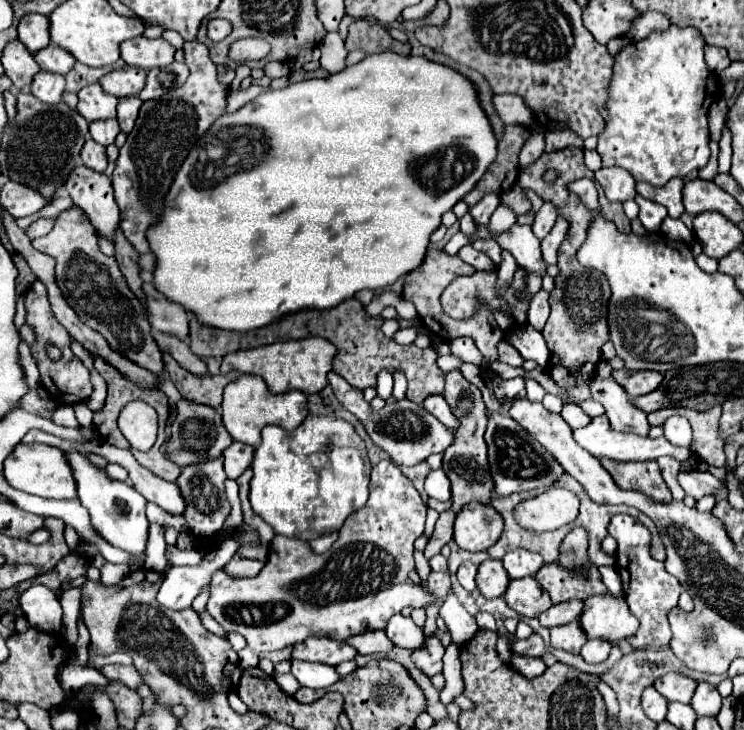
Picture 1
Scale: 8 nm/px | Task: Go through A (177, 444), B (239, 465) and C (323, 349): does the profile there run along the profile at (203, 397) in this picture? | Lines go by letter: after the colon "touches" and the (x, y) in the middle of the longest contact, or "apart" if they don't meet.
A: touches (200, 403)
B: apart
C: touches (230, 371)

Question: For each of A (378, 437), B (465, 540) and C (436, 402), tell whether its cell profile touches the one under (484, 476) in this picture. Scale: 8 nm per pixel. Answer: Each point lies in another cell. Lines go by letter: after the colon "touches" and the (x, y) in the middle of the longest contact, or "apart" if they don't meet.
A: touches (451, 444)
B: touches (460, 509)
C: touches (451, 411)

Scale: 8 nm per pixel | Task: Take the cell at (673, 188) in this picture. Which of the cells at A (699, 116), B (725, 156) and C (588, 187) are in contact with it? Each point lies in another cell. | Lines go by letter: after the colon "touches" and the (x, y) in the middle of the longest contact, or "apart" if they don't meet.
A: touches (659, 186)
B: apart
C: apart

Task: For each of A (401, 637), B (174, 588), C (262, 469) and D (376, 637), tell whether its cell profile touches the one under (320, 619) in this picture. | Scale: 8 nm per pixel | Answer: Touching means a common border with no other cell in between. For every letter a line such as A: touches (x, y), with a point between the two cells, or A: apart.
A: touches (390, 618)
B: touches (213, 574)
C: touches (364, 503)
D: touches (363, 633)

